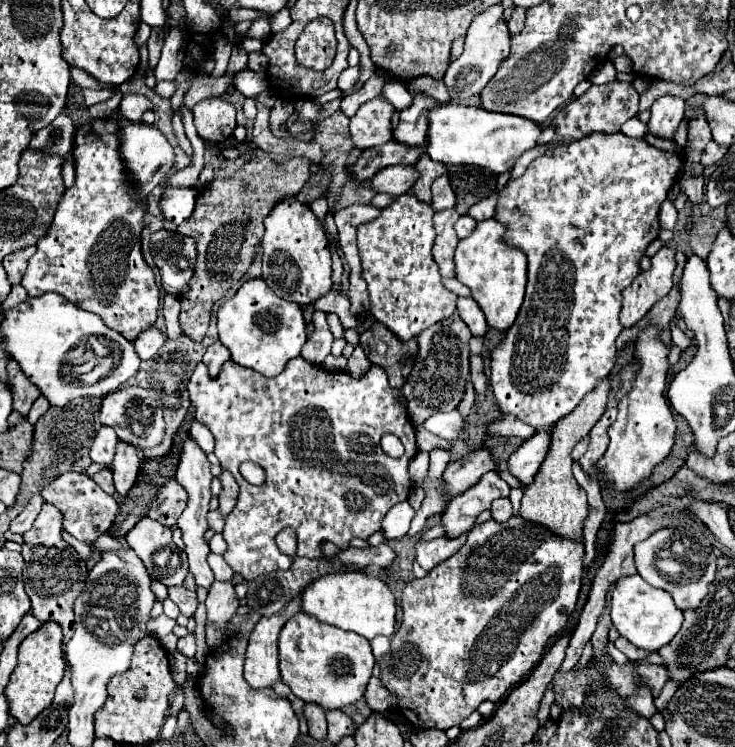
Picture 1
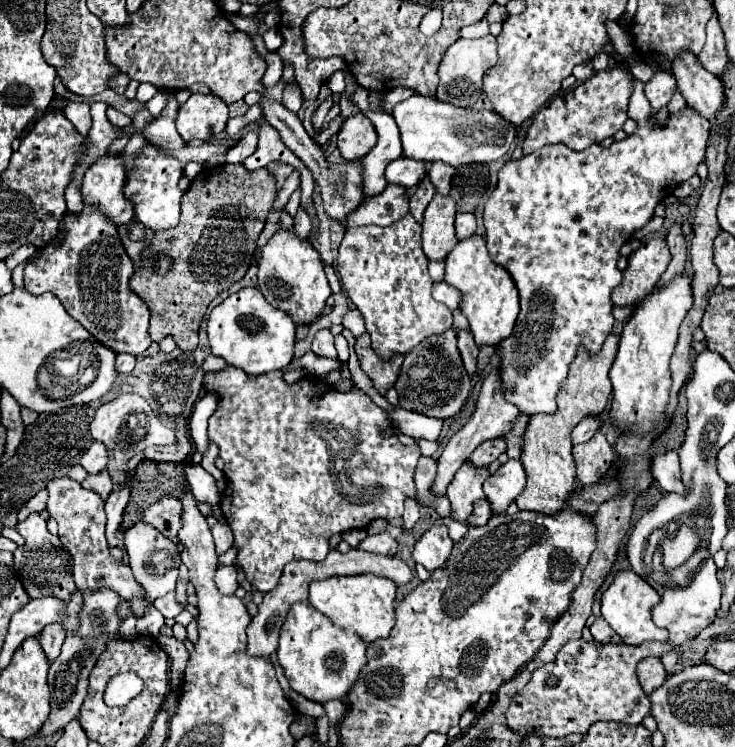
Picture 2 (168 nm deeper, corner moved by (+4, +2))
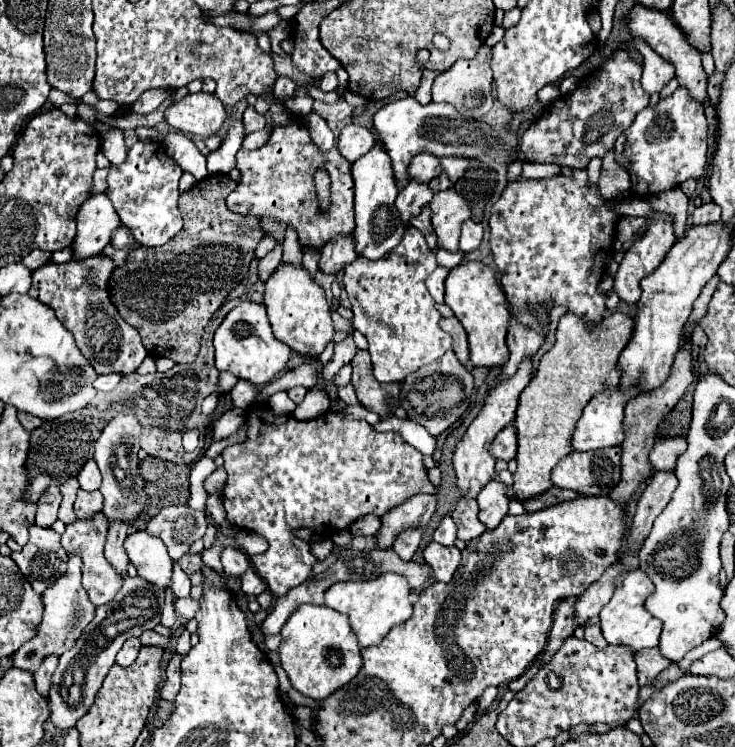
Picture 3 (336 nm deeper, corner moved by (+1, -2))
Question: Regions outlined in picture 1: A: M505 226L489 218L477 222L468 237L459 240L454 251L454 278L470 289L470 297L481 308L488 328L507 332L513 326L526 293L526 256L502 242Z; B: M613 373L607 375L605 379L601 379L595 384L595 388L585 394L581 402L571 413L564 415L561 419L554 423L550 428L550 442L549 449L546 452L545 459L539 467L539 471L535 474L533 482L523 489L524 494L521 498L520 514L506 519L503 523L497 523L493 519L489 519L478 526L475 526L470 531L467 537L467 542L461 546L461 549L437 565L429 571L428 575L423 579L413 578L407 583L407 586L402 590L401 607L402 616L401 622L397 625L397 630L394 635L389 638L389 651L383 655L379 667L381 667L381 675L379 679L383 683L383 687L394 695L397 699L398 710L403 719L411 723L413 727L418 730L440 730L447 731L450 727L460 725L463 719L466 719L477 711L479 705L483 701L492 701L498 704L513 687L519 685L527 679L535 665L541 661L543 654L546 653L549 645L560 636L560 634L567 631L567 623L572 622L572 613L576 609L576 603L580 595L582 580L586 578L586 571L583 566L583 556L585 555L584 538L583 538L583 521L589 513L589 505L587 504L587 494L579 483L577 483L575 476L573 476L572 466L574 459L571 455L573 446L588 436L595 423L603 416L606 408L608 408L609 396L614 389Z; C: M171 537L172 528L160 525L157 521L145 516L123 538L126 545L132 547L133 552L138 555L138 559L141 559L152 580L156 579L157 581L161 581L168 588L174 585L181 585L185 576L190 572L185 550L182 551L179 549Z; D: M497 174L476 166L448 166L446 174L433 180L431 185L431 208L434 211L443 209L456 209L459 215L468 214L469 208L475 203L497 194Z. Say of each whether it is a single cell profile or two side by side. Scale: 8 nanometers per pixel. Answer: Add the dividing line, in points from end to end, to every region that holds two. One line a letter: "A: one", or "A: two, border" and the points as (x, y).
A: one
B: two, border (519, 514), (529, 520), (543, 524), (556, 534), (582, 541)
C: one
D: two, border (446, 173), (455, 196), (454, 207)

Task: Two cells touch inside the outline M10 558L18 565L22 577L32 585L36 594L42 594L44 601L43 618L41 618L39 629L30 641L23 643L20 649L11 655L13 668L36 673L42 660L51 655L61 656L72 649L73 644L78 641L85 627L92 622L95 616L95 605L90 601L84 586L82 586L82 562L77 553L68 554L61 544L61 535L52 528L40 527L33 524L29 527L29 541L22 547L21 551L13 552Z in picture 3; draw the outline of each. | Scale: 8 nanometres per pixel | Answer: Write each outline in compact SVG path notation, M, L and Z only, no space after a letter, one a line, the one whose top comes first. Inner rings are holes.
M33 524L29 541L10 558L18 565L22 577L36 594L44 593L66 573L68 553L62 548L61 535L52 528Z
M71 553L68 554L67 561L66 573L63 577L60 577L49 589L44 590L44 593L41 593L45 607L39 629L30 641L23 643L20 649L11 655L13 668L32 674L36 673L45 657L61 656L72 649L85 627L94 619L97 607L90 601L84 586L82 586L81 557L77 556L77 553Z

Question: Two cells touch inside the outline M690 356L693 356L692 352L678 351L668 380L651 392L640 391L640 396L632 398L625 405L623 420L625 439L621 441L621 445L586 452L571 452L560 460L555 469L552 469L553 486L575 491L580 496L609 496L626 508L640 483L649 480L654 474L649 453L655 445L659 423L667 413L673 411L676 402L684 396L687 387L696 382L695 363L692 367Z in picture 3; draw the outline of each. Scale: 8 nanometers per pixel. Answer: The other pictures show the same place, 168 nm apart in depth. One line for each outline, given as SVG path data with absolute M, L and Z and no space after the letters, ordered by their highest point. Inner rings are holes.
M678 351L668 380L664 381L664 384L660 385L657 389L653 389L651 392L640 391L640 396L632 398L625 405L625 416L623 420L625 439L619 445L621 447L621 479L609 494L609 497L613 501L619 502L625 508L628 506L628 502L630 502L633 496L632 494L640 486L640 483L649 480L652 474L654 474L653 467L649 461L649 453L652 446L655 445L655 438L659 432L659 423L662 422L664 416L667 416L667 413L673 411L676 402L680 397L684 396L687 387L691 383L696 382L695 363L692 367L690 356L693 356L692 352Z
M604 447L586 452L571 452L552 469L553 486L575 491L580 496L609 496L621 479L621 447Z

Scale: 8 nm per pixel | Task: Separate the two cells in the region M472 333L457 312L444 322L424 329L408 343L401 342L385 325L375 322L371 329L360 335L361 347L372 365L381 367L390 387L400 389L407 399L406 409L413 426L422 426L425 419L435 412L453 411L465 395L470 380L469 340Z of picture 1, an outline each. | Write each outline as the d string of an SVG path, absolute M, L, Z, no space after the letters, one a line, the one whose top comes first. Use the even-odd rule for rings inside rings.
M454 312L454 315L451 315L449 319L444 319L444 322L435 323L432 327L424 329L416 337L417 356L414 359L411 374L401 387L402 398L407 399L406 409L413 426L422 426L425 419L435 412L453 411L461 403L467 382L470 380L469 340L471 337L471 330L462 322L457 312Z
M375 322L360 335L361 347L372 365L381 367L390 387L400 389L407 381L417 356L416 338L401 342L385 325Z

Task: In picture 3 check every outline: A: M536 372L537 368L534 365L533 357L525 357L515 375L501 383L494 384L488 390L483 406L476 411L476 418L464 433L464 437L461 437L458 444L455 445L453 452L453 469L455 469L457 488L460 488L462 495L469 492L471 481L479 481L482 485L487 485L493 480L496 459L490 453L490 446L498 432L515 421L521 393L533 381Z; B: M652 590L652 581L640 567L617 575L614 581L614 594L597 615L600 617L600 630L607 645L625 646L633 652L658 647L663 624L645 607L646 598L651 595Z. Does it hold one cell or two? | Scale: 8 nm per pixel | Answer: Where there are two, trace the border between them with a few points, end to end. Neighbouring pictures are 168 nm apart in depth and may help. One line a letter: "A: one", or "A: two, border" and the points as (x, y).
A: one
B: one

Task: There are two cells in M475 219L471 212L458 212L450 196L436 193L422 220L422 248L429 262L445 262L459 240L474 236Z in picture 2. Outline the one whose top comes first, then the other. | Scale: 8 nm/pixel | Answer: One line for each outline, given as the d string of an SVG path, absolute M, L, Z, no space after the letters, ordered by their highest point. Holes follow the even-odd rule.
M436 193L425 208L422 220L422 248L429 262L445 262L459 239L455 232L456 203L450 196Z
M458 212L455 216L455 232L459 240L465 240L476 233L475 215L471 212Z

